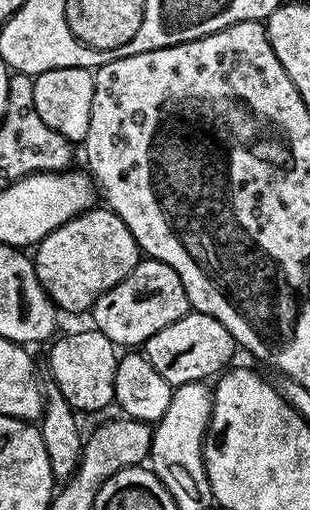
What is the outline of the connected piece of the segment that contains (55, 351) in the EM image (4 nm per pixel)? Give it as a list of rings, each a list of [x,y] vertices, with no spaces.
[[[96,329],[89,330],[66,335],[63,339],[55,338],[49,344],[53,386],[60,389],[64,401],[68,401],[68,405],[78,413],[102,411],[114,403],[114,382],[120,358],[119,348],[115,347],[112,341],[108,341],[104,333]]]

